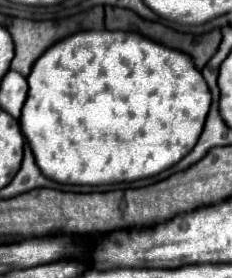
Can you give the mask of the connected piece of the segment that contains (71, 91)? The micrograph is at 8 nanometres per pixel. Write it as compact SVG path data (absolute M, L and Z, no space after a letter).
M81 31L75 35L69 35L63 41L49 47L49 51L45 51L45 55L41 55L41 59L35 61L35 65L27 77L27 83L29 83L29 93L27 93L27 101L23 105L23 113L19 119L21 133L29 141L29 147L37 159L37 165L41 167L41 173L53 177L59 183L71 183L71 185L123 183L123 181L151 177L151 175L157 175L159 171L169 169L171 165L181 161L195 147L195 143L201 135L209 105L211 105L209 87L205 87L205 81L201 79L201 73L195 69L189 55L169 49L169 47L163 47L143 35L125 33L125 31Z

